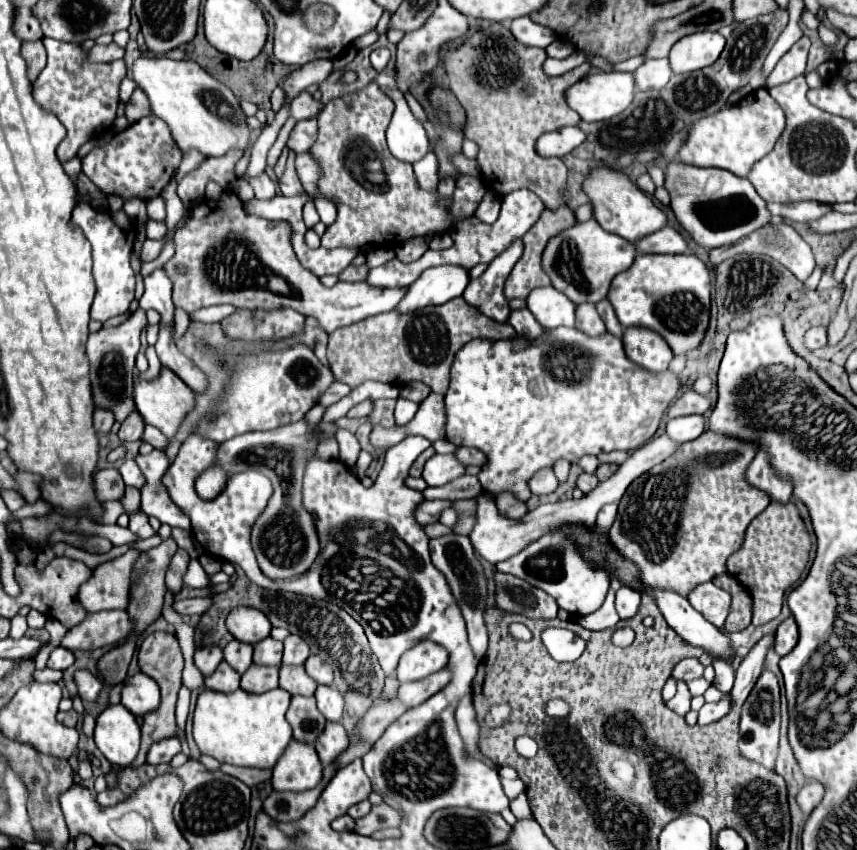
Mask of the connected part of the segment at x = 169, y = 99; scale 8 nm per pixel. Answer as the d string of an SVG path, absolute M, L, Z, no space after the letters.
M138 57L132 65L132 81L148 99L152 113L168 123L180 149L198 149L206 157L220 157L232 147L246 149L250 129L234 93L208 75L194 61L174 61L168 57Z

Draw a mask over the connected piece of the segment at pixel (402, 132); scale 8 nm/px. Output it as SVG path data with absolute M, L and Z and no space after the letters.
M390 91L390 97L396 103L396 111L394 111L388 131L386 131L388 147L390 147L392 155L400 161L406 161L406 163L420 161L430 149L426 131L424 131L422 123L412 115L412 111L400 91Z

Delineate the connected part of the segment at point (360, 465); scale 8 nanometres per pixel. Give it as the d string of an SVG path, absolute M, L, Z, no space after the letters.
M360 451L360 455L358 455L358 461L356 461L356 473L358 473L358 477L362 479L362 477L366 477L366 469L370 467L370 463L372 463L372 455L370 453L366 453L366 451Z

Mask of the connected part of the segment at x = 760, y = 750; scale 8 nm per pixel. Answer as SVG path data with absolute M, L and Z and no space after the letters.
M764 669L760 679L756 681L750 697L742 707L740 721L740 751L744 757L762 763L768 769L774 769L774 759L778 751L778 729L780 729L780 687L774 673Z

